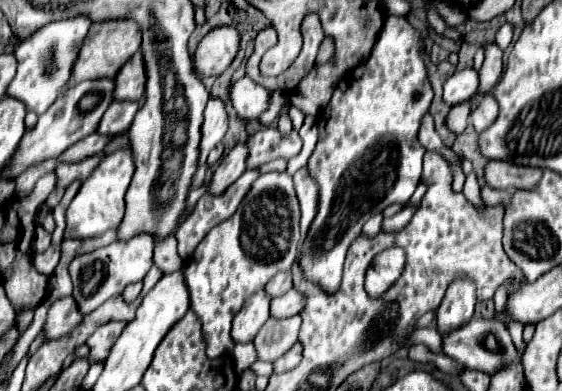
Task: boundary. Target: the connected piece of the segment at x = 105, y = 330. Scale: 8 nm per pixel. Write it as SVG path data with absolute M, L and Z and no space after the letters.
M109 322L109 324L101 324L101 328L97 328L97 332L93 332L93 336L89 336L87 346L89 346L89 358L91 360L105 360L105 356L109 354L111 346L115 344L115 340L119 338L121 330L125 328L125 322Z

